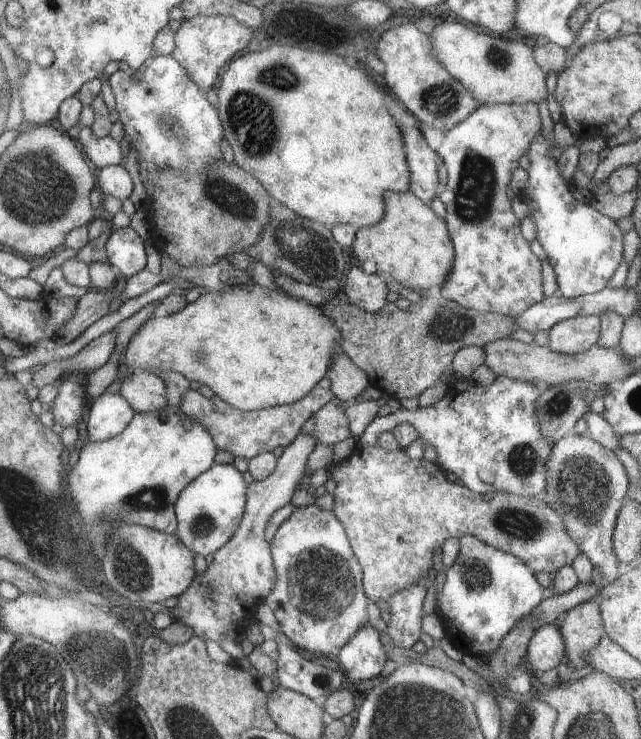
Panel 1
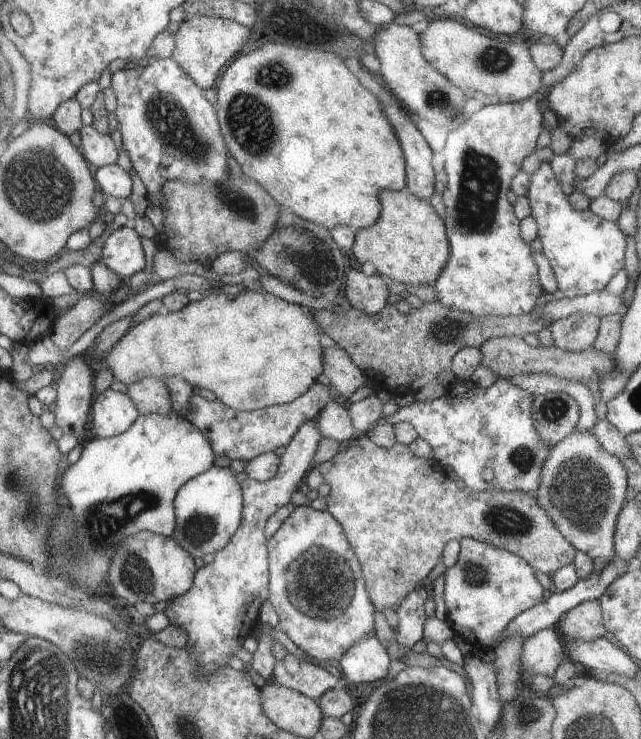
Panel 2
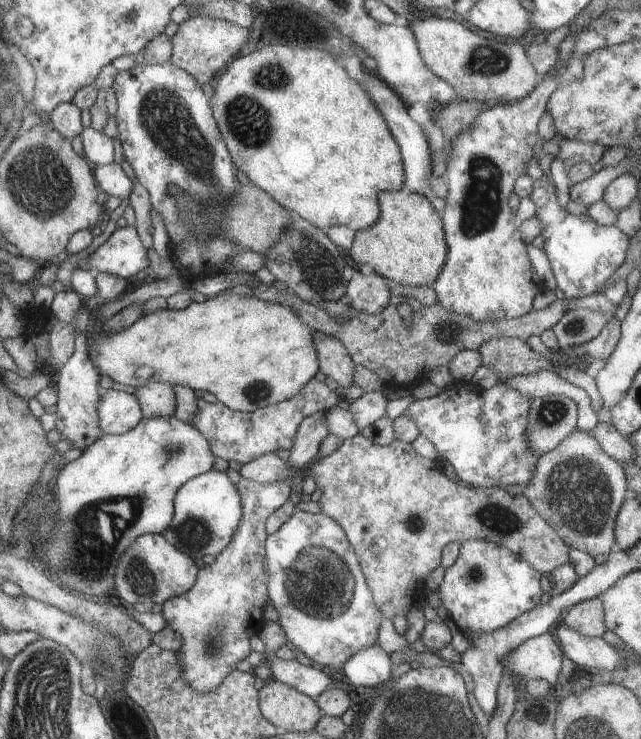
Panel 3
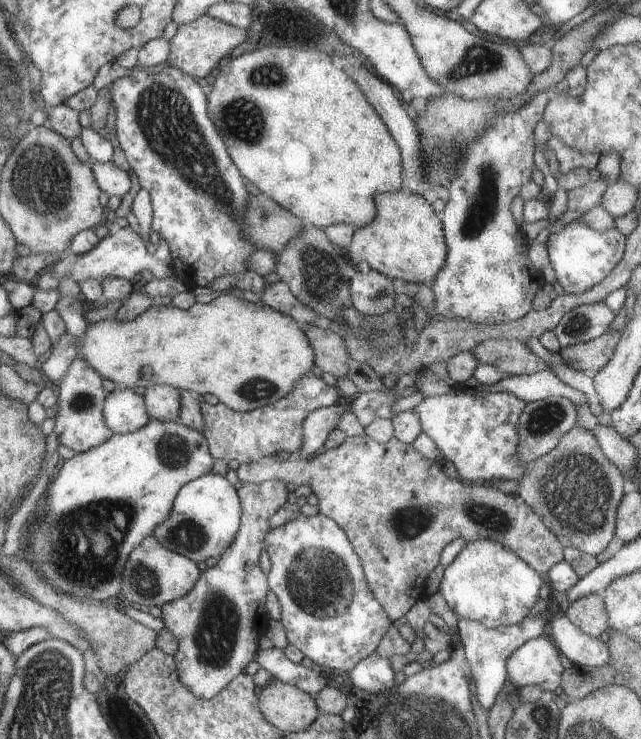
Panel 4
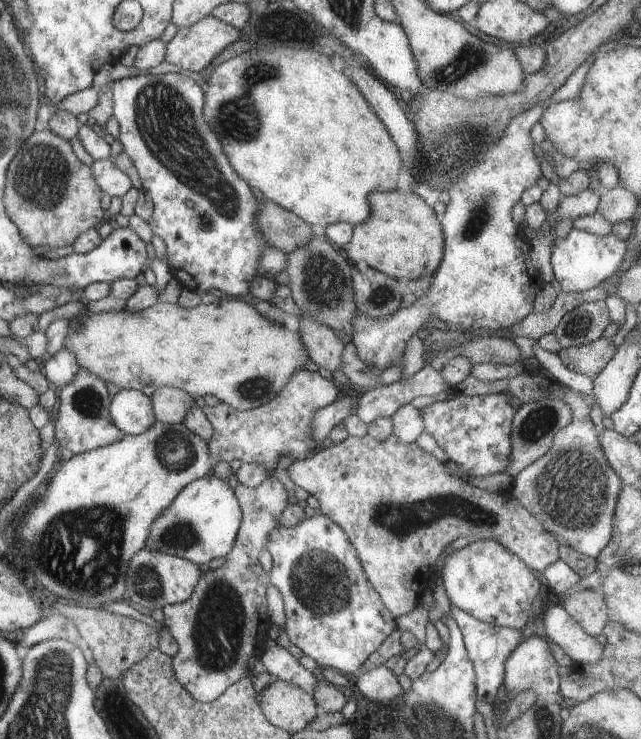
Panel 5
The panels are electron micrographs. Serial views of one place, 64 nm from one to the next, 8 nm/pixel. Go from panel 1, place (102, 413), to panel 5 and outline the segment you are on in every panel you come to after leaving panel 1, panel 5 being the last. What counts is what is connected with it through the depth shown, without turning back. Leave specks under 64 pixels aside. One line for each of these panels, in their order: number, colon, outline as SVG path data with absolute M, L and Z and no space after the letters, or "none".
2: M103 390L101 394L95 394L91 406L91 434L93 438L113 438L129 430L139 416L129 394Z
3: M103 390L99 402L99 426L105 436L121 436L143 420L139 398L121 390Z
4: M113 390L103 404L103 416L107 426L115 434L135 434L151 420L147 402L131 390Z
5: M119 390L111 398L111 422L121 432L125 432L125 436L141 436L145 430L149 430L157 422L151 396L145 396L141 390Z

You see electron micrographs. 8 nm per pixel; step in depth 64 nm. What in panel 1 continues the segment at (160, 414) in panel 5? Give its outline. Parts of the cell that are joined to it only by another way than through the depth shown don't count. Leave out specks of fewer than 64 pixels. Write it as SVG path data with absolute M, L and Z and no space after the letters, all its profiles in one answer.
M133 372L119 392L137 414L153 414L167 408L167 386L151 372Z

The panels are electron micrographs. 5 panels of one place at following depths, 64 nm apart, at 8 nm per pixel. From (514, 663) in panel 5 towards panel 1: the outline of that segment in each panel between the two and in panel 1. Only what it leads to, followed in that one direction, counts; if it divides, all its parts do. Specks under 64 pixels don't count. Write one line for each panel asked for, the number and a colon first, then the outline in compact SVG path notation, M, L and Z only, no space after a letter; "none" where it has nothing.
1: M543 626L533 632L527 650L525 650L525 664L533 672L547 672L551 668L557 668L565 662L565 644L563 636L557 626Z
2: M547 628L523 642L523 650L519 656L521 662L521 674L529 680L535 674L553 678L555 668L559 662L567 658L565 644L557 628Z
3: M547 632L519 644L511 652L511 656L503 660L503 666L513 676L517 676L521 686L525 686L527 680L539 678L545 680L549 688L555 692L559 688L557 676L561 672L561 658L563 652L559 642L553 638L551 632Z
4: M547 634L527 640L505 660L507 686L519 692L523 686L535 684L541 686L547 696L557 694L563 672L559 656L557 646Z

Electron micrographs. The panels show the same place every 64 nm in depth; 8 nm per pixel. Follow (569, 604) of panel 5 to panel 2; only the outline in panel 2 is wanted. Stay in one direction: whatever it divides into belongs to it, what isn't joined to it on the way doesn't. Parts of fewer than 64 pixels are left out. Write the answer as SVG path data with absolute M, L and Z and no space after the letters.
M599 600L591 602L581 602L575 608L571 608L559 622L557 622L557 632L563 634L565 642L595 642L597 638L605 638L607 630L603 626L603 612L599 606Z

